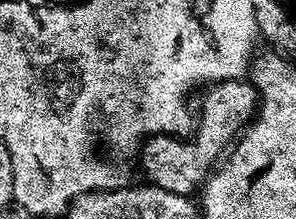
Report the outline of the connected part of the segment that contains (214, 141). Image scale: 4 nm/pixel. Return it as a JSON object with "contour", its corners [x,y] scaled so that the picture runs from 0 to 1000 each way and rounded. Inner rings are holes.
{"contour":[[[740,356],[713,393],[716,402],[686,438],[672,530],[666,511],[666,562],[652,584],[659,658],[628,658],[635,648],[628,635],[561,612],[514,612],[493,626],[490,671],[480,680],[483,767],[497,781],[493,817],[527,840],[534,858],[584,868],[615,895],[645,895],[655,858],[662,872],[699,817],[787,630],[804,626],[814,589],[845,566],[865,525],[868,425],[858,384],[824,374],[818,361]],[[493,658],[497,680],[490,680]]]}

